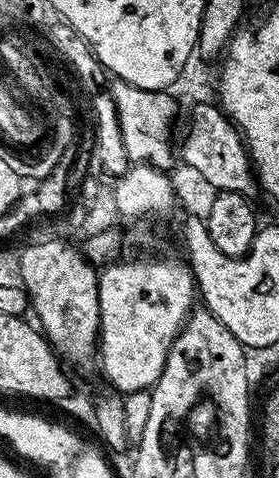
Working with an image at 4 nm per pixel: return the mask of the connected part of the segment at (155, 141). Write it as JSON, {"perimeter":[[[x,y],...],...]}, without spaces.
{"perimeter":[[[113,79],[107,90],[117,113],[117,128],[121,131],[123,149],[127,149],[129,160],[137,165],[169,169],[173,159],[175,163],[175,147],[169,144],[169,134],[177,119],[177,103],[172,99],[172,94],[169,91],[139,89],[122,79]]]}

